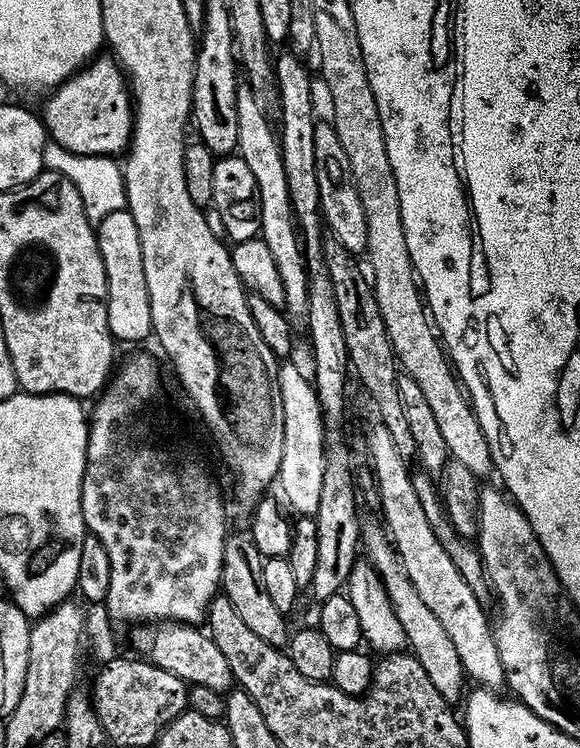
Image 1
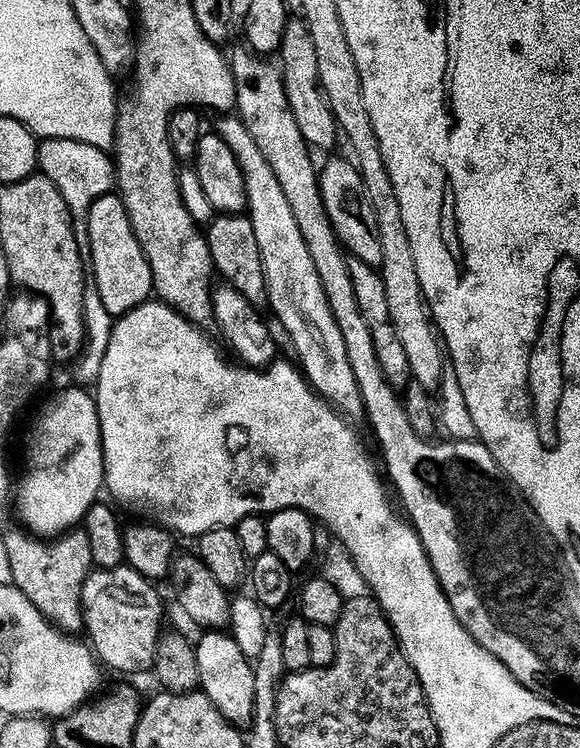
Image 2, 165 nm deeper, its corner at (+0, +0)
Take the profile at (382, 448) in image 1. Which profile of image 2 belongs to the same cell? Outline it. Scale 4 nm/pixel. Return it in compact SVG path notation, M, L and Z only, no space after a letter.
M235 114L221 116L224 117L214 126L214 132L233 151L245 180L246 214L254 226L258 254L262 254L267 307L272 308L277 322L284 327L296 351L298 367L312 391L327 400L341 416L356 422L364 415L362 394L358 390L354 370L350 370L350 358L346 358L342 330L338 330L338 322L334 322L330 302L326 302L326 290L322 290L322 278L318 278L314 258L310 258L310 250L306 250L306 242L302 242L302 230L298 230L290 202L286 202L286 194L282 194L282 186L278 178L274 178L274 170L270 170L270 162L266 162L262 150L258 150L254 138L250 138L250 130L246 130L240 117Z

